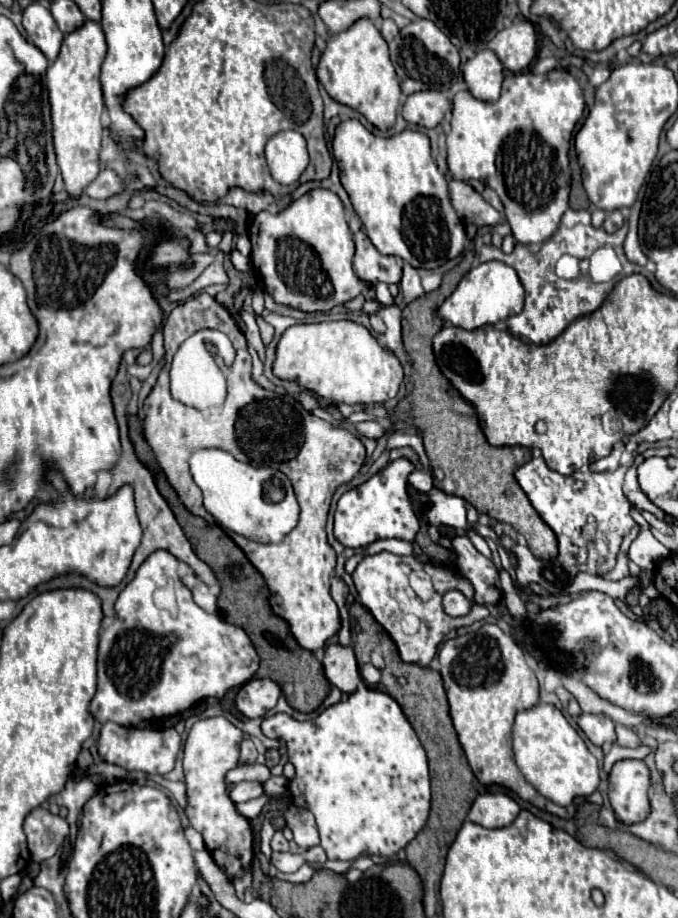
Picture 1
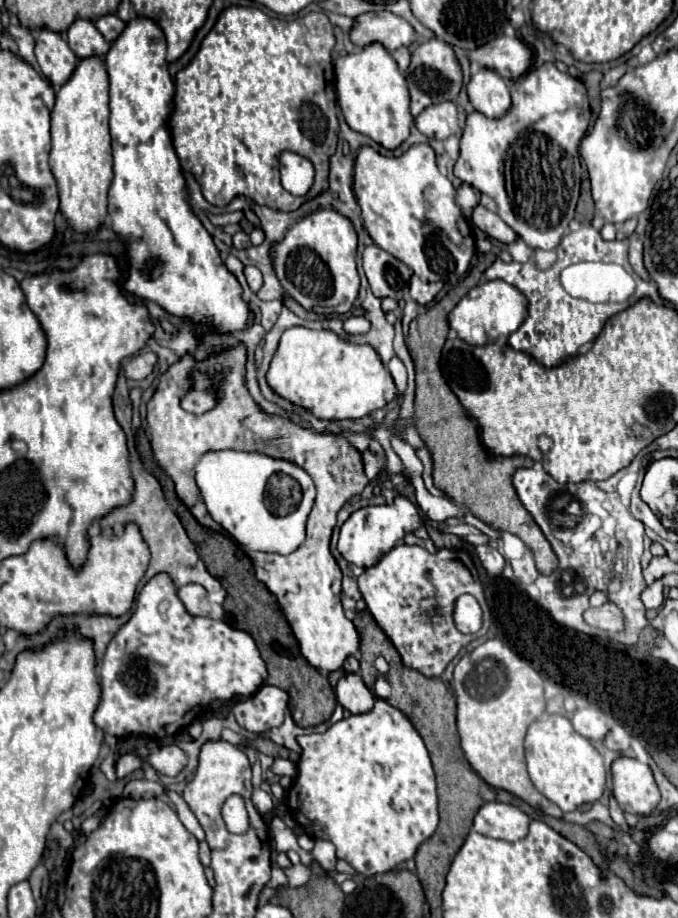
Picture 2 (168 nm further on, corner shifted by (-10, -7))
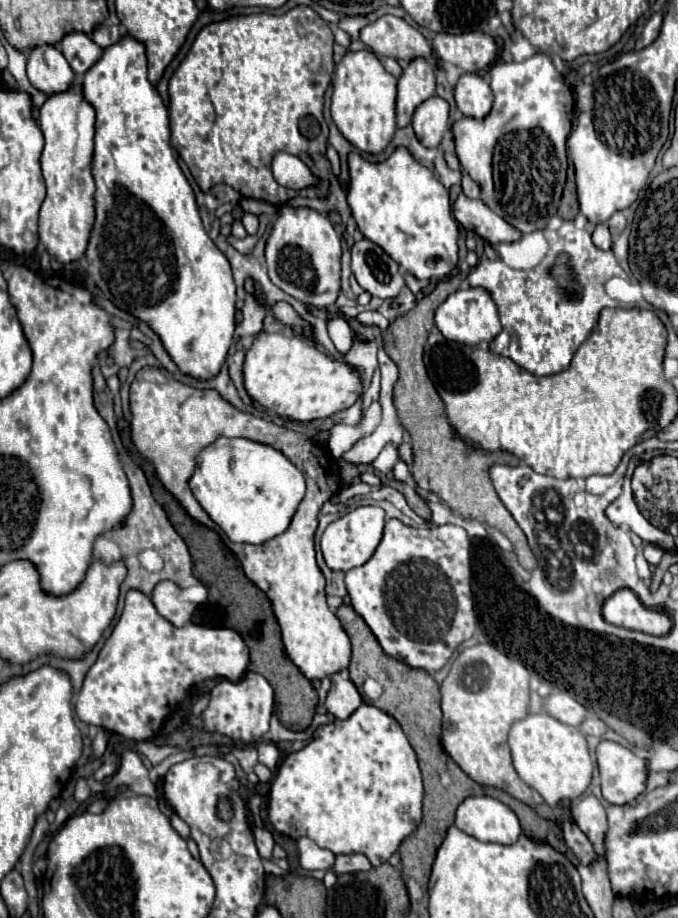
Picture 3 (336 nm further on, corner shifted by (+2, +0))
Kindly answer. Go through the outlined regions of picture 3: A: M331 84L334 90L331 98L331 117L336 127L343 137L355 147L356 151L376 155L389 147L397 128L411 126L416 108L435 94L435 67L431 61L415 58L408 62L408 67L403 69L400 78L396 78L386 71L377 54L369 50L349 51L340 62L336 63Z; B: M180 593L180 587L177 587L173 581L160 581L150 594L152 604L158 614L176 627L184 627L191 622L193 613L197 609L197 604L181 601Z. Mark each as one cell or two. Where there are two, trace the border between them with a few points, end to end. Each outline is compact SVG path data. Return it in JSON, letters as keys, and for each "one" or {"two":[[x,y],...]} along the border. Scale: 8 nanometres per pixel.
{"A":{"two":[[399,78],[396,81],[394,114],[397,127]]},"B":"one"}

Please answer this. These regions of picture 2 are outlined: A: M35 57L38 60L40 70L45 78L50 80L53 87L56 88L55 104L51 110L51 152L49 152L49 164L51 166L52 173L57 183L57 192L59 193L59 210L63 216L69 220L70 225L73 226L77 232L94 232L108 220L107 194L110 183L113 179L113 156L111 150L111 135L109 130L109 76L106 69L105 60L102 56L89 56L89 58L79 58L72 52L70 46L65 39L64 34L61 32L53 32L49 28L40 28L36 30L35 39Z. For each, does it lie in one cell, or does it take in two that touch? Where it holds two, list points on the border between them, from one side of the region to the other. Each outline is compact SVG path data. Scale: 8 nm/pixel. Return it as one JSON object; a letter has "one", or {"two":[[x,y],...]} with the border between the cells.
{"A":{"two":[[79,58],[67,79],[56,88]]}}

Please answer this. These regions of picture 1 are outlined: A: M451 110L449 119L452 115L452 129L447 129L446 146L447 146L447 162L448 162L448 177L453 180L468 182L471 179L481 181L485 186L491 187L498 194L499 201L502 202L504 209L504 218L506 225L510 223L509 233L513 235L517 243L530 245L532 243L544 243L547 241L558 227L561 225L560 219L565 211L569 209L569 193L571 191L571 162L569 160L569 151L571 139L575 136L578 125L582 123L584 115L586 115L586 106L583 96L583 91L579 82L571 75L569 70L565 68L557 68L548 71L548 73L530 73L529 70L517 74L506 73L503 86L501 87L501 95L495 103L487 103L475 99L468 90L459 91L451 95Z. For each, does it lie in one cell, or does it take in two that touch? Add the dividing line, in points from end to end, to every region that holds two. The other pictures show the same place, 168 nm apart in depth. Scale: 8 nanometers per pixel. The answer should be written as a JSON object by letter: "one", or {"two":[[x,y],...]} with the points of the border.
{"A":"one"}

